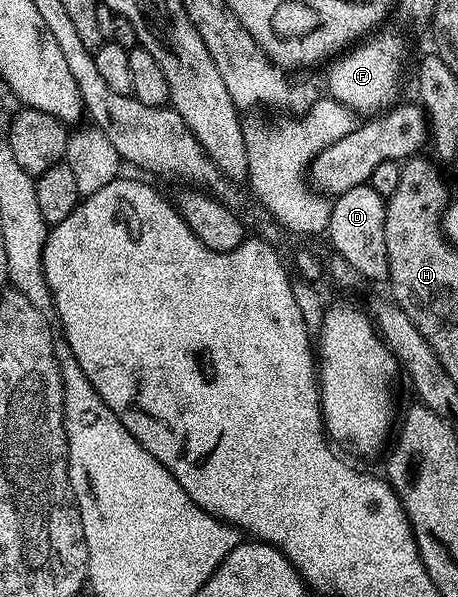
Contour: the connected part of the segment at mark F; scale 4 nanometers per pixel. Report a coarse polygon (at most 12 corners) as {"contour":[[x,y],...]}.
{"contour":[[379,30],[325,68],[325,94],[362,117],[400,99],[406,47]]}

